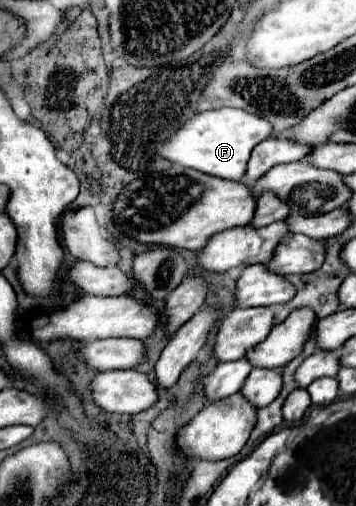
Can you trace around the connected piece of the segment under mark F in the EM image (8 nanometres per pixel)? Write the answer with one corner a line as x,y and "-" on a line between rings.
221,107
215,111
197,113
187,125
183,125
177,133
173,133
157,151
161,157
173,161
175,165
191,167
207,175
241,181
247,169
249,153
253,147
271,137
272,126
267,119
247,113
243,109

